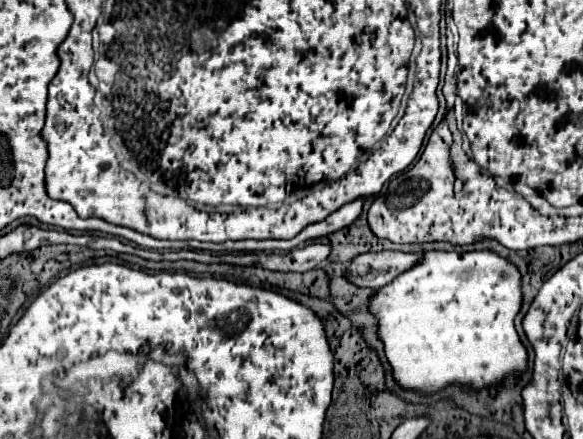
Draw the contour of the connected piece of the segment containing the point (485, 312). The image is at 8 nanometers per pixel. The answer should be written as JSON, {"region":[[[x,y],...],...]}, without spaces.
{"region":[[[423,251],[419,263],[405,271],[369,297],[367,309],[377,317],[377,335],[383,341],[385,357],[393,369],[395,383],[405,391],[435,395],[449,385],[461,385],[467,391],[489,391],[497,395],[503,379],[511,373],[527,371],[527,349],[517,331],[515,317],[521,309],[521,273],[505,257],[485,251]]]}

